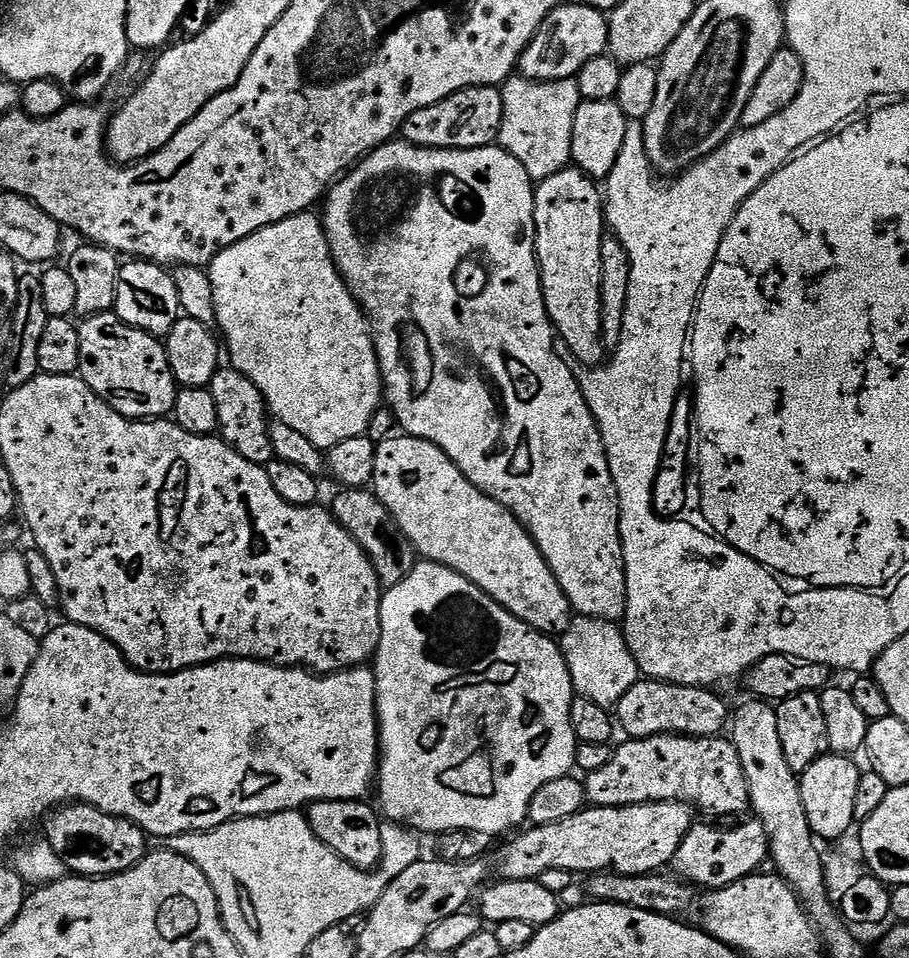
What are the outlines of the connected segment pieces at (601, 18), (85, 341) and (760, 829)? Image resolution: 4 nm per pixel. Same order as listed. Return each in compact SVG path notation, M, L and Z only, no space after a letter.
M566 2L555 8L542 22L532 41L525 46L518 65L519 75L538 82L571 80L590 58L608 52L608 16L601 9L591 8L582 2Z
M115 311L103 312L97 316L89 316L79 325L80 330L80 371L81 380L84 380L90 390L94 390L118 414L130 420L150 420L164 418L171 413L178 385L174 374L170 370L168 353L165 345L149 332L132 328L123 324L116 317Z
M749 818L737 828L711 828L696 822L689 830L688 838L678 846L670 868L679 879L693 886L701 884L704 890L715 890L753 875L759 869L756 867L769 856L768 835L763 824L755 818Z

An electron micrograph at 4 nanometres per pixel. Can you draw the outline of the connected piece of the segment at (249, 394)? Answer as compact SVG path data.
M221 366L214 374L211 385L214 403L218 406L218 436L225 440L234 451L242 454L246 462L254 462L267 466L272 459L272 443L268 426L270 413L268 405L264 403L264 395L242 374L231 366Z

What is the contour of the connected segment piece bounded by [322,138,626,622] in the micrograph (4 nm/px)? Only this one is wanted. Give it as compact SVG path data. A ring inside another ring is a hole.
M393 138L388 141L387 144L381 144L378 151L369 152L359 164L355 165L343 177L342 182L337 182L332 185L328 190L328 195L324 197L322 201L322 223L324 226L324 233L328 236L328 245L332 251L332 262L336 265L337 270L340 271L340 276L344 281L348 283L348 289L352 292L352 297L360 303L361 308L364 309L372 326L372 341L376 347L376 353L378 354L378 366L380 367L380 380L384 384L383 399L392 407L392 412L396 415L396 420L401 424L403 431L409 436L416 436L419 440L425 440L431 444L438 445L443 452L449 456L454 462L454 466L458 466L458 470L462 470L462 474L466 479L475 486L478 490L485 492L490 498L494 498L494 502L498 502L506 510L510 510L510 514L514 514L514 518L523 524L527 528L529 534L532 536L532 541L538 546L538 550L544 555L544 560L548 564L548 568L554 574L554 578L558 582L558 586L562 586L562 590L566 594L566 598L570 602L573 613L580 616L593 616L595 620L610 620L613 622L619 621L623 617L626 610L626 574L624 573L624 555L622 554L622 538L620 537L620 499L616 493L616 487L612 485L612 475L610 474L610 462L608 461L608 450L606 447L605 437L602 435L602 428L596 425L596 416L592 413L592 408L588 405L588 400L584 397L584 392L580 389L580 384L576 381L574 373L568 369L569 361L556 353L556 348L552 345L552 336L554 340L554 329L552 327L552 321L548 319L548 311L544 305L544 291L540 285L540 264L536 260L536 223L534 222L534 198L536 197L536 189L534 187L534 181L530 178L530 174L526 174L526 166L522 166L522 162L518 162L518 158L514 158L510 155L505 148L499 146L489 146L486 148L471 148L470 150L462 150L461 148L423 148L417 144L411 144L409 140L403 138ZM411 188L420 188L420 193L416 196L416 201L412 204L412 209L393 226L389 232L380 233L380 228L375 224L375 220L379 218L384 212L384 207L387 206L388 200L396 199L400 200L407 194ZM455 352L469 352L478 363L484 367L484 372L493 380L494 383L500 387L500 404L504 409L501 410L496 405L496 400L490 393L484 392L484 384L480 380L468 381L468 376L464 372L459 372L456 367L459 366L460 360L456 356L452 356Z

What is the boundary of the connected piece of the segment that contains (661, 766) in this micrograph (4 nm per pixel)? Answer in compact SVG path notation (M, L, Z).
M648 736L644 740L628 738L623 741L625 744L621 748L617 747L612 754L612 760L606 762L606 766L602 766L596 772L587 773L586 776L586 800L589 805L597 808L625 808L627 804L647 804L657 800L676 800L679 804L689 806L697 806L704 812L712 811L716 816L730 816L732 814L740 814L745 812L751 805L749 800L749 786L746 782L745 771L742 770L740 759L738 758L738 750L732 745L731 739L721 738L720 736Z

